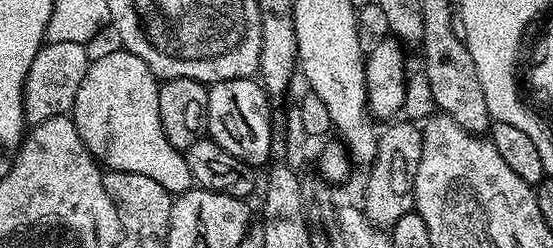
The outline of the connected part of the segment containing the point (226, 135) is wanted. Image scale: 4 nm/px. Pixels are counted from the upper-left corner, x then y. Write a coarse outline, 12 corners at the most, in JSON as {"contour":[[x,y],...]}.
{"contour":[[257,79],[209,85],[206,128],[235,160],[265,165],[271,97]]}

